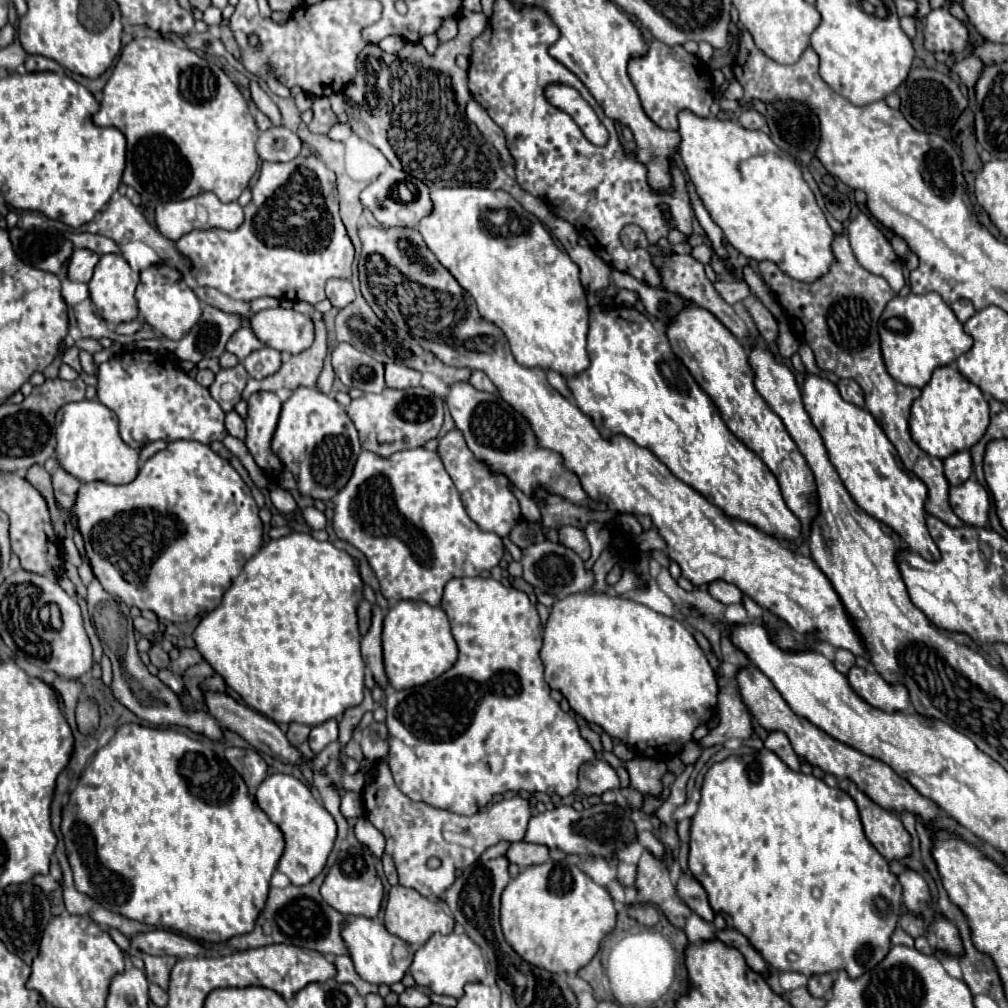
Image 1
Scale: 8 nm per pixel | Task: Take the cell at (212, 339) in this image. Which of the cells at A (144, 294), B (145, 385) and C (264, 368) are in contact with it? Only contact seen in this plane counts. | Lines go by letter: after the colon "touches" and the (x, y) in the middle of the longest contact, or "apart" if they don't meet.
A: touches (189, 331)
B: touches (145, 350)
C: apart

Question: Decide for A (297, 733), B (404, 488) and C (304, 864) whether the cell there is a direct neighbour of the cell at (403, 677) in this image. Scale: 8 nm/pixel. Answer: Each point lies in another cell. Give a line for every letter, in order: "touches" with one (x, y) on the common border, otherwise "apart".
A: apart
B: touches (417, 599)
C: apart

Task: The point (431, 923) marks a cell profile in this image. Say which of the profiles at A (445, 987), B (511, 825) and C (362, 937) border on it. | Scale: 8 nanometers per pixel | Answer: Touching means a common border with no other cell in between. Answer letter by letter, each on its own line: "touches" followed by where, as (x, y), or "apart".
A: touches (432, 935)
B: touches (418, 891)
C: touches (401, 939)

